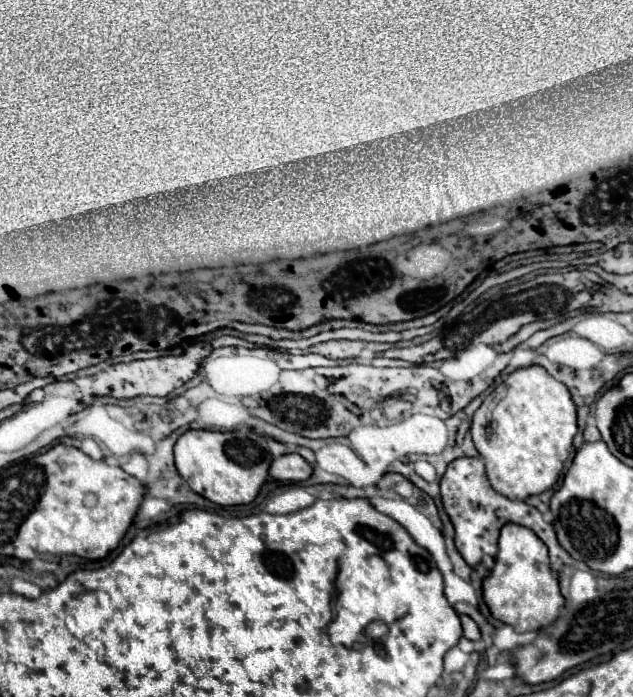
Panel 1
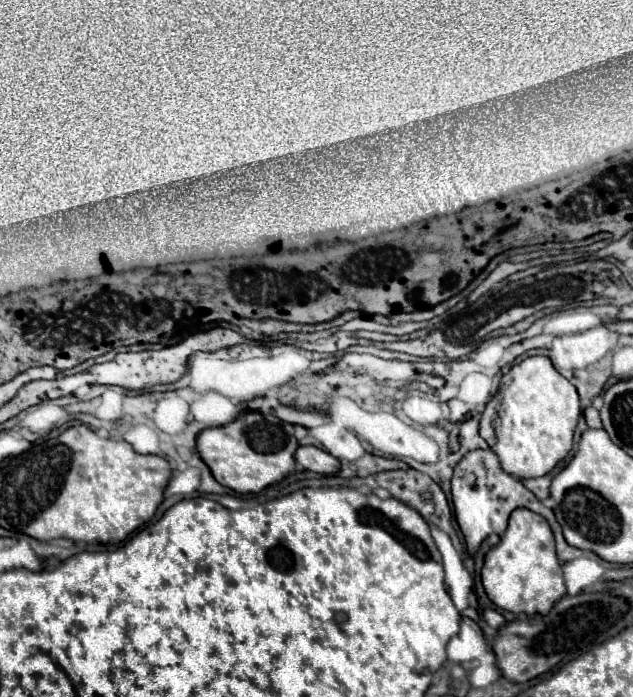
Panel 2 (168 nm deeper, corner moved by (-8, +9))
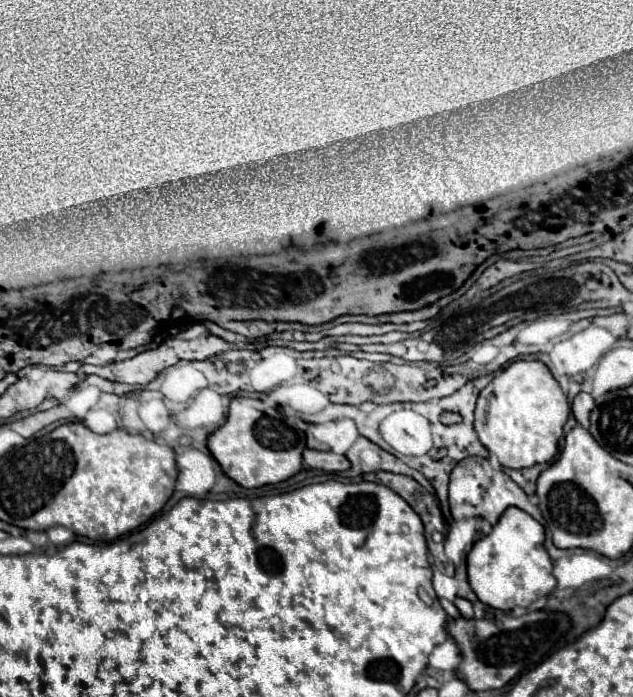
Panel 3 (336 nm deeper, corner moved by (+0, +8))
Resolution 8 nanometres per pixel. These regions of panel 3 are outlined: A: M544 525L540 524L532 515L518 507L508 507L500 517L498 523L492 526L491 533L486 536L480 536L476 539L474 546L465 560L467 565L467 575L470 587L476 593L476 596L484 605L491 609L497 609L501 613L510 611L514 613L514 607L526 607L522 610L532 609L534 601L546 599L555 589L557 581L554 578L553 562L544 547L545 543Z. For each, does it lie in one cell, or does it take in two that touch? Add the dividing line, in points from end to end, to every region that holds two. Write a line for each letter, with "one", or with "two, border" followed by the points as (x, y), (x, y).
A: one

